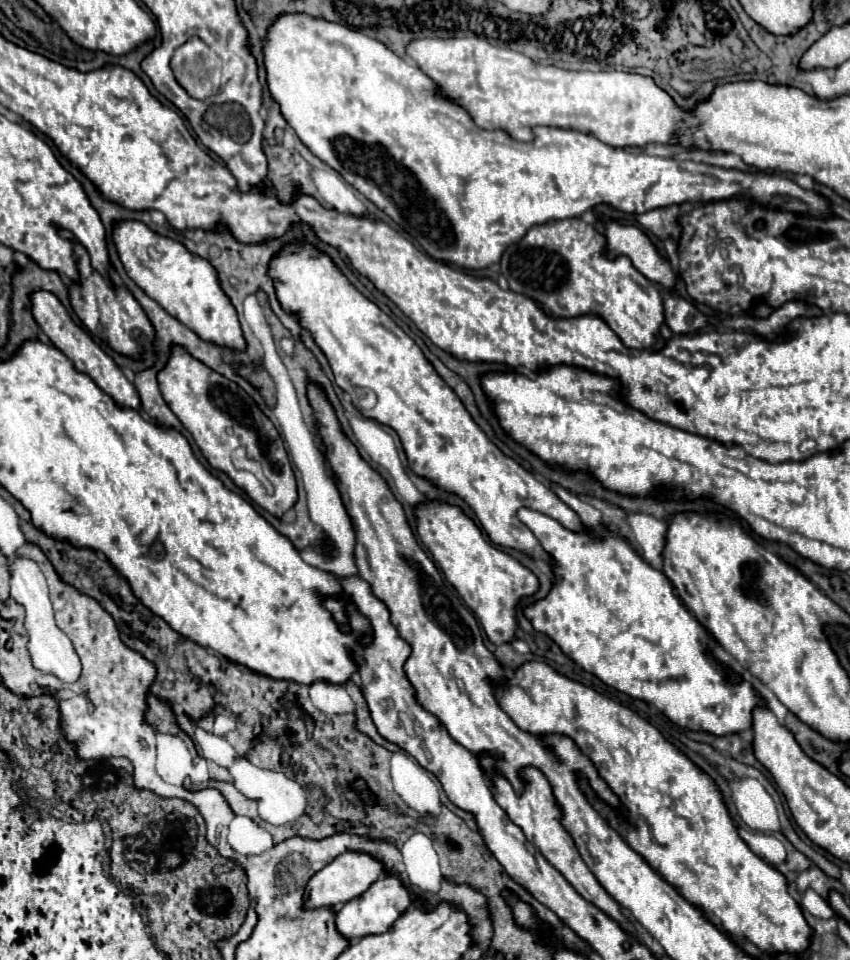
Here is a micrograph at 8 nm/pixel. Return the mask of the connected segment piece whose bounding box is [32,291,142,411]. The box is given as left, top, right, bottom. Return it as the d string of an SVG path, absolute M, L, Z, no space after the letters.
M38 291L32 295L32 313L34 313L34 319L36 323L40 325L40 329L50 337L50 341L54 343L56 349L60 349L72 363L74 367L80 371L80 373L86 373L106 395L110 395L118 407L122 409L134 409L134 411L140 411L142 409L142 403L140 403L140 397L138 397L138 391L134 389L134 385L124 377L122 369L90 339L90 335L78 327L68 311L64 309L64 305L48 291Z

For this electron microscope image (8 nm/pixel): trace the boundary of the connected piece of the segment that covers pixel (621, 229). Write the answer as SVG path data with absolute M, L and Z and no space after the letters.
M606 223L606 241L608 241L608 257L626 255L634 263L634 267L652 281L662 283L666 289L674 287L676 275L666 259L662 259L650 239L634 225Z

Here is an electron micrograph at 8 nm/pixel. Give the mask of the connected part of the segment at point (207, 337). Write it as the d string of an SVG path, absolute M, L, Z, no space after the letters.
M140 221L118 223L114 227L114 241L126 273L172 317L190 327L204 341L214 341L234 349L246 347L236 309L220 289L216 271L206 259L192 257L182 243L154 233Z

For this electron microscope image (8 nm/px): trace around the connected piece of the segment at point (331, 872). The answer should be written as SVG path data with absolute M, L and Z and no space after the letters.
M346 851L346 853L338 855L332 863L328 863L322 871L318 871L308 881L304 905L308 909L314 909L314 907L338 907L338 905L362 895L378 879L378 871L382 871L382 869L384 869L384 863L378 861L374 855L358 853L358 851Z

